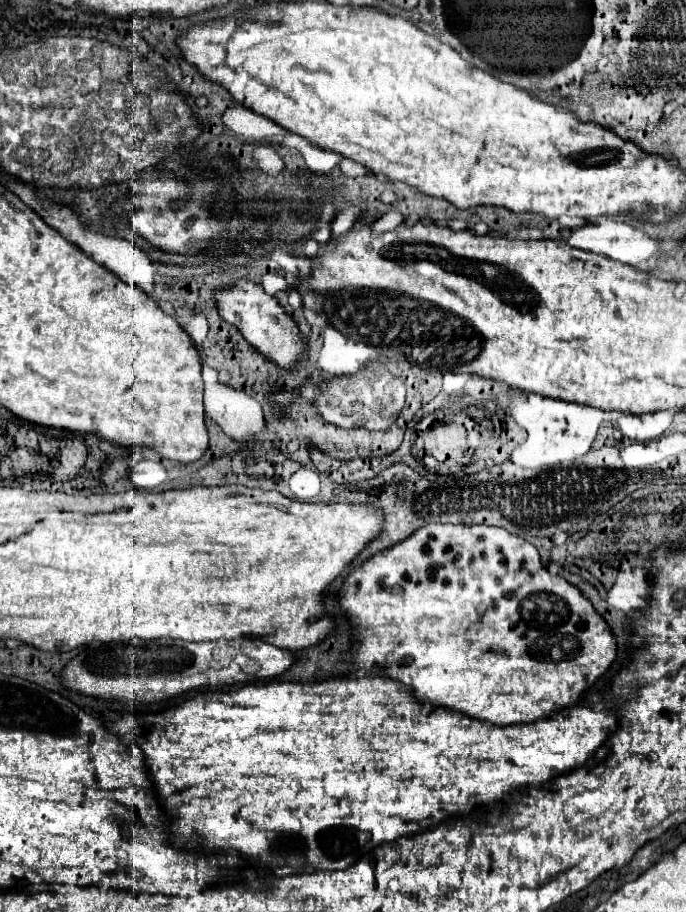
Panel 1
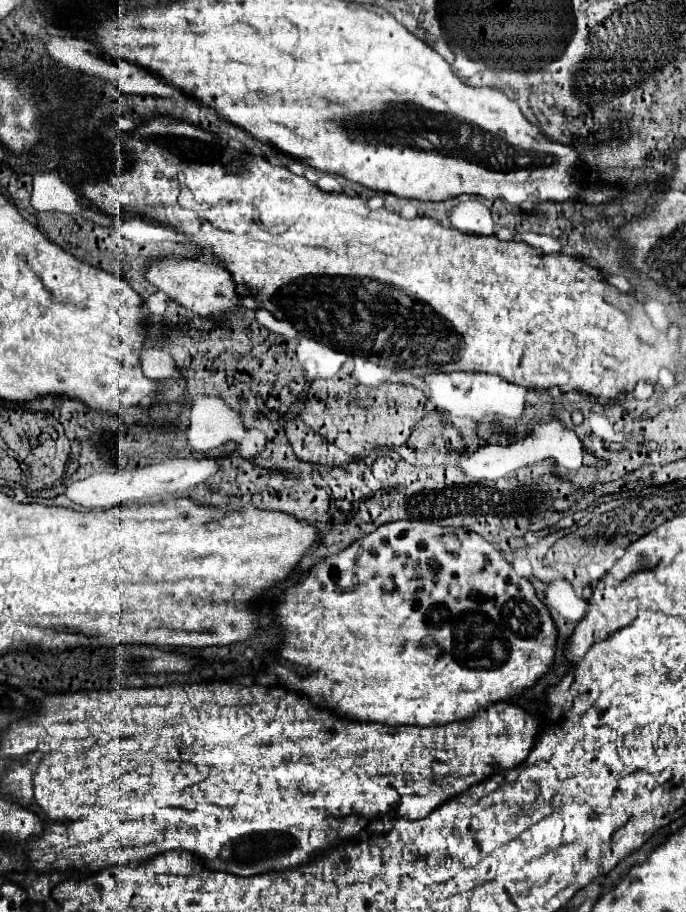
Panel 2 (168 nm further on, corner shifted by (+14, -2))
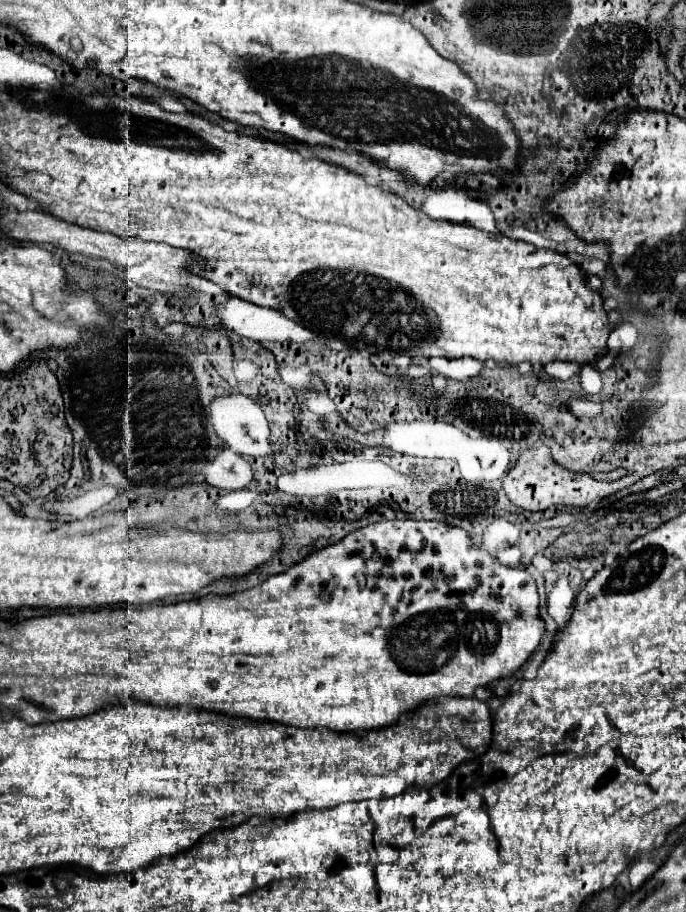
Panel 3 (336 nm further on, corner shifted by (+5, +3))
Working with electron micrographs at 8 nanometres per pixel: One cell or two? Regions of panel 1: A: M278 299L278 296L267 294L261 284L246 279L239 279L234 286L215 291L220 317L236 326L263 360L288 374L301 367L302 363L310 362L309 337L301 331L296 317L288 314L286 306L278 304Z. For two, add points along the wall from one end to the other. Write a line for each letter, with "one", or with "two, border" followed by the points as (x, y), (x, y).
A: one

